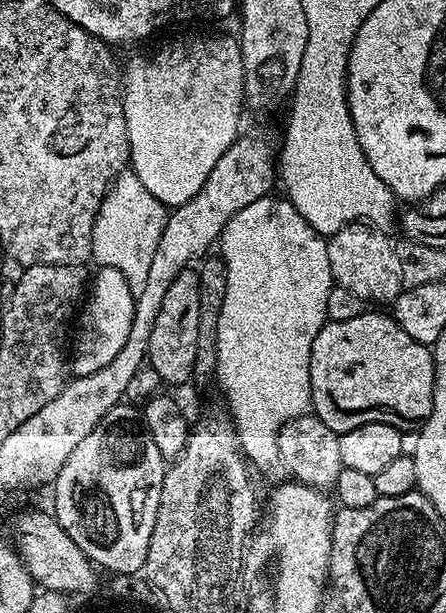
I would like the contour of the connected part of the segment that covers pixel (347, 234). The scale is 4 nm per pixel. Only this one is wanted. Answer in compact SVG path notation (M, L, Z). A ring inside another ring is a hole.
M351 223L344 226L338 233L327 238L327 253L330 260L330 269L333 282L350 293L358 296L364 303L374 301L376 305L388 305L403 291L401 269L399 268L398 255L395 244L385 236L385 232L365 223Z

